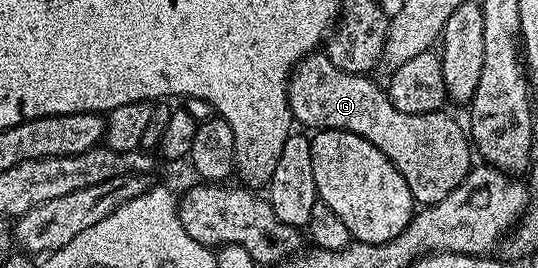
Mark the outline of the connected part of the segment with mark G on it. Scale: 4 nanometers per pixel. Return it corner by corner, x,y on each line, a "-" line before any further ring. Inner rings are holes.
324,53
305,55
291,71
290,84
286,90
293,122
303,123
304,126
310,127
309,129
356,133
364,137
364,141
372,141
372,145
376,145
376,149
380,149
380,153
384,153
384,157
392,161
400,177
404,177
415,204
429,205
444,201
444,197
448,197
448,193
452,193
456,185
464,181
472,166
472,143
463,124
461,127
452,116
446,115
445,110
433,111
427,115
400,113
400,109
392,105
389,94
383,88
381,91
372,80
373,78
353,75
332,65
332,61

